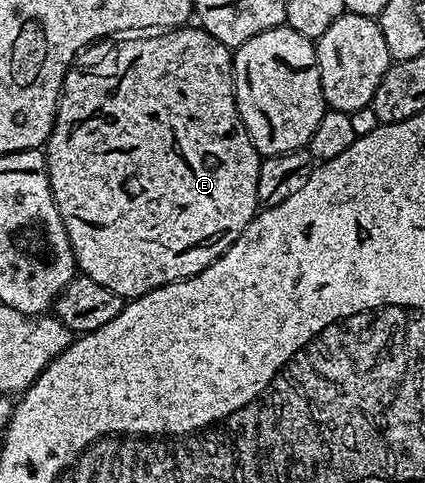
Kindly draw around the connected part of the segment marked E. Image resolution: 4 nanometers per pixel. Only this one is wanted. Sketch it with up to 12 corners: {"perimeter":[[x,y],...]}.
{"perimeter":[[107,38],[44,145],[77,271],[200,274],[259,211],[231,49]]}

